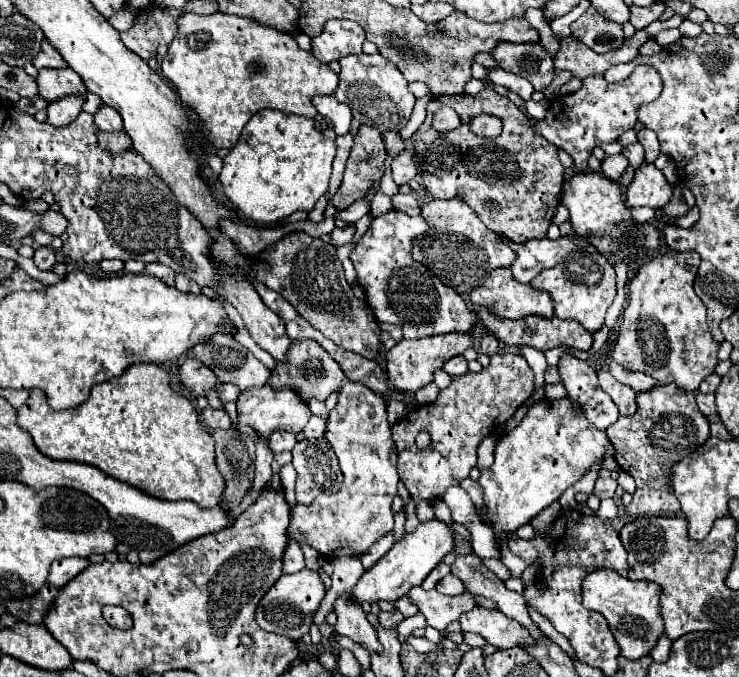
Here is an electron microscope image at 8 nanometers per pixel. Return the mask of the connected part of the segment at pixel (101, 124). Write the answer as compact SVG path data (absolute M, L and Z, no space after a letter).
M102 106L98 114L94 114L94 122L98 130L104 130L104 132L122 132L124 130L120 114L110 106Z

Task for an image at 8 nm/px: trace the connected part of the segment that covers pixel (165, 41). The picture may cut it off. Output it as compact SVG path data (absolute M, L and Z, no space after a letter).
M146 6L136 16L134 28L128 32L122 32L120 38L136 52L140 58L154 58L156 48L160 45L169 45L176 32L178 32L178 16L182 16L186 10L162 10L158 6Z

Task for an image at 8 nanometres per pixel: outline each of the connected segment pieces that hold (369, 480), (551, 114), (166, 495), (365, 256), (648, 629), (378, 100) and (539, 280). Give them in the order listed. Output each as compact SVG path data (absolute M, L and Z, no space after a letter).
M346 382L328 418L326 440L332 444L344 472L342 488L334 496L314 498L308 506L298 504L290 520L290 534L296 542L310 544L326 558L358 556L394 528L392 498L398 492L398 456L384 398L360 382Z
M648 64L636 66L634 72L618 84L608 84L602 76L588 76L582 82L582 88L574 94L556 96L550 102L546 118L534 122L534 130L538 130L538 134L542 134L548 142L566 150L574 158L574 166L578 172L586 172L586 162L592 154L592 148L600 146L602 142L614 142L622 132L630 130L636 124L638 106L656 100L660 92L662 78Z
M158 364L128 366L122 376L92 386L88 400L70 410L52 410L46 392L34 388L24 406L16 410L16 420L20 428L32 436L34 446L52 460L74 460L98 466L108 476L162 500L184 498L196 502L200 508L212 508L222 498L224 480L214 462L214 438L202 430L192 402L170 388L168 372Z
M392 209L372 220L370 228L350 254L358 280L364 286L366 302L372 306L380 322L402 326L404 338L418 340L446 332L470 332L476 318L468 310L464 298L412 258L412 238L424 232L428 232L428 224L422 216L412 218L400 210Z
M596 568L582 582L584 606L600 612L608 620L608 626L620 646L620 654L628 660L646 656L662 636L662 618L658 618L660 592L662 590L654 582L636 582L610 568Z
M382 54L376 56L344 56L340 58L340 84L334 92L334 96L348 104L352 110L352 116L360 124L374 124L380 132L386 130L402 130L412 114L414 108L414 94L408 90L408 82L404 76L394 68L390 60L386 60Z
M572 252L572 256L566 256L566 260L562 260L562 264L540 272L530 284L538 290L550 292L554 300L554 314L558 318L572 318L592 334L604 324L604 314L616 296L614 266L608 264L608 260L598 252Z

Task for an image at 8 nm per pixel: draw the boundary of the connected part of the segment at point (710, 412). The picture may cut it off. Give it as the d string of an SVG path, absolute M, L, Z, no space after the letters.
M698 392L696 394L696 402L698 402L698 408L706 414L706 416L716 416L716 402L714 402L714 394L702 394Z

